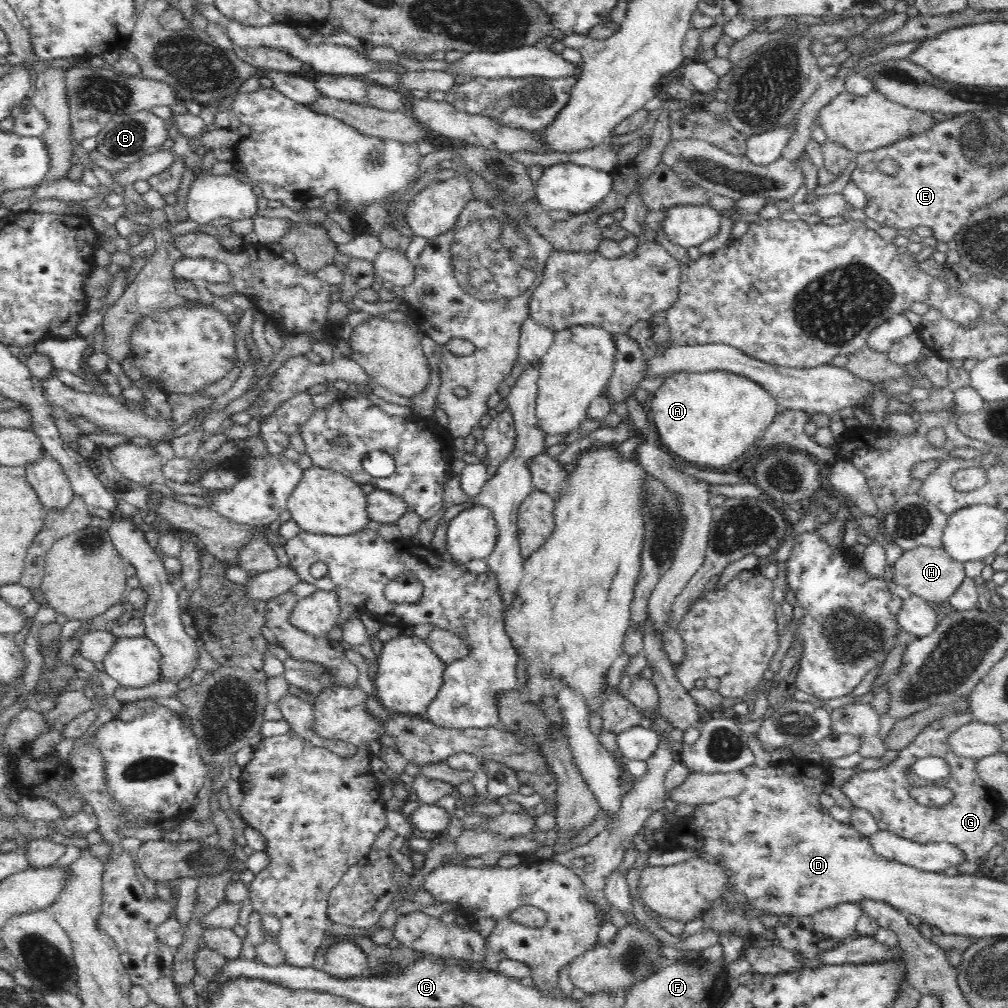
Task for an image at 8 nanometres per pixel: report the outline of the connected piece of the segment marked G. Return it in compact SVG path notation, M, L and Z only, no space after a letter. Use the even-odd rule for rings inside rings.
M957 715L950 719L943 719L942 723L924 730L924 733L920 734L913 744L901 750L900 756L894 760L892 765L870 771L861 771L852 782L848 782L844 786L842 791L856 807L872 814L880 829L921 843L952 841L958 844L958 847L966 850L968 860L986 856L992 848L996 848L998 844L1003 842L1002 828L999 823L1000 817L1004 814L1004 801L997 790L978 780L973 771L976 761L953 756L944 743L950 732L972 722L973 717L970 715ZM931 757L944 760L950 767L950 774L946 778L941 778L936 784L948 785L956 791L956 798L943 808L916 804L907 793L908 783L934 784L930 780L908 772L908 768L916 762Z

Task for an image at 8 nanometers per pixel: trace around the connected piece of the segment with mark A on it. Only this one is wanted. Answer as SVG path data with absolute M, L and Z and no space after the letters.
M684 369L672 373L648 401L665 449L678 460L714 468L742 456L780 409L776 397L758 381L730 369Z

